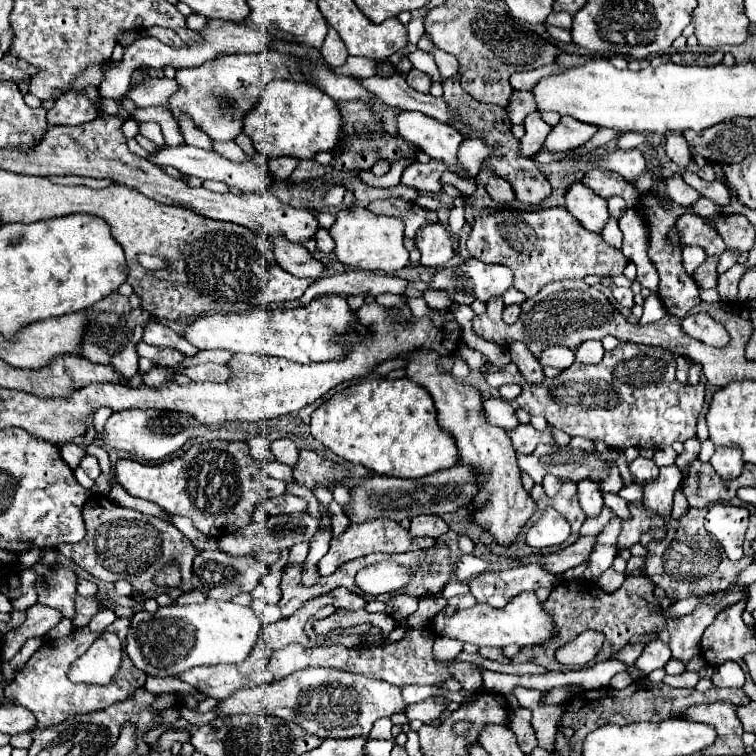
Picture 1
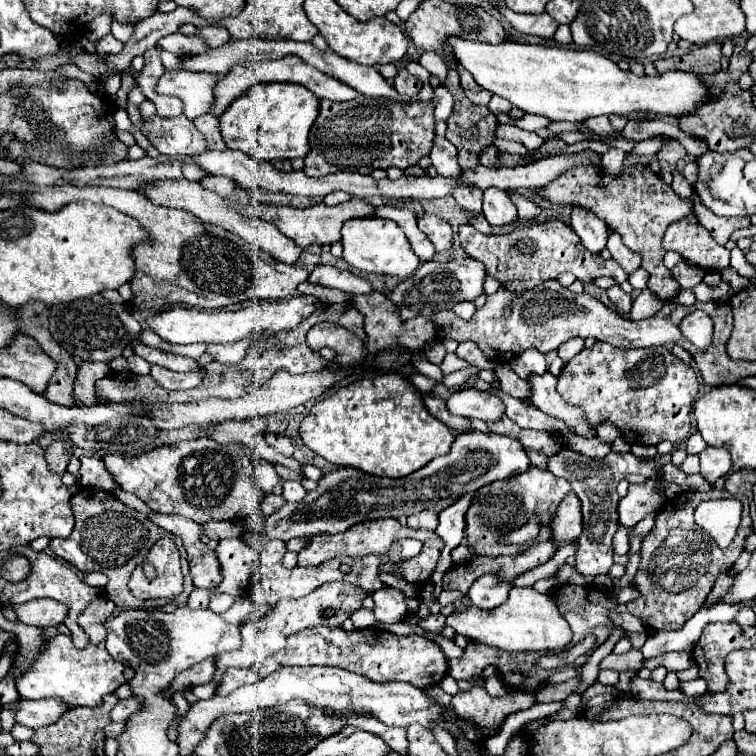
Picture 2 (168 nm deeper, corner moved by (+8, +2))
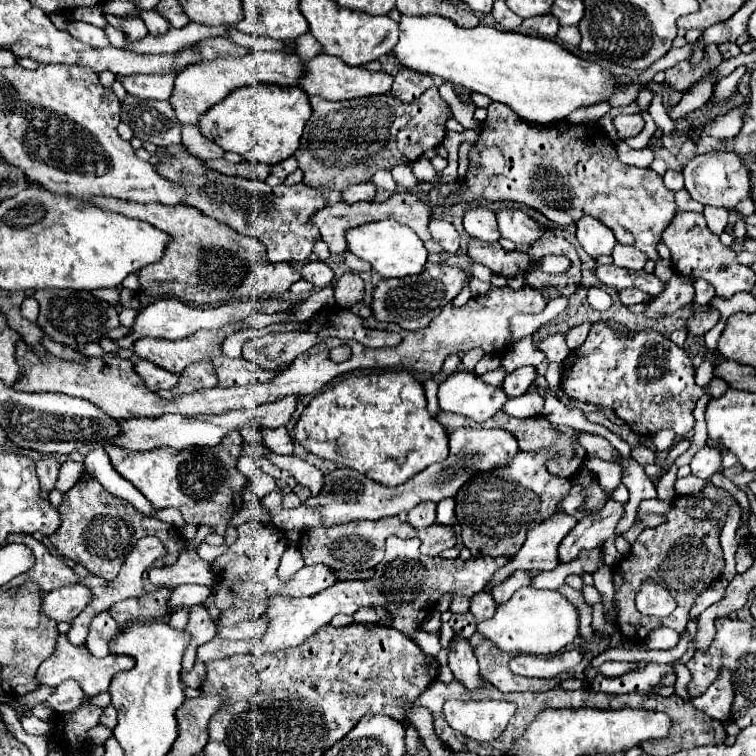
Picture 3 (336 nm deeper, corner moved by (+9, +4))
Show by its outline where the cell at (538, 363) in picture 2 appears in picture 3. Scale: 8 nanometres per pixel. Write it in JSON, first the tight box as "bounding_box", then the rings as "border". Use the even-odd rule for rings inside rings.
{"bounding_box":[502,366,538,398],"border":[[[522,366],[522,368],[514,370],[512,374],[508,374],[508,376],[504,378],[502,388],[504,388],[504,392],[506,392],[510,398],[522,396],[522,394],[528,390],[528,386],[534,382],[536,374],[538,374],[538,372],[536,372],[534,366]]]}

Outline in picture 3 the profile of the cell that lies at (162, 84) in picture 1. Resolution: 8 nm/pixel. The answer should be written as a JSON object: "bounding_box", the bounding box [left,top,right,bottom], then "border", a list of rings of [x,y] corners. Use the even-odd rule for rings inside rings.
{"bounding_box":[172,52,300,124],"border":[[[252,52],[250,56],[242,56],[242,58],[228,56],[228,58],[216,58],[210,62],[202,60],[178,72],[174,82],[174,92],[172,92],[172,108],[182,124],[196,124],[200,116],[204,116],[214,104],[218,104],[224,96],[228,96],[236,88],[258,84],[258,82],[298,86],[296,78],[300,78],[300,58],[288,56],[282,52]]]}

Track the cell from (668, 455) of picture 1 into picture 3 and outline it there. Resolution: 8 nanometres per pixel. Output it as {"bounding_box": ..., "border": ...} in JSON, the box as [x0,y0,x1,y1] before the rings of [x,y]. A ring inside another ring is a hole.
{"bounding_box":[652,430,676,452],"border":[[[660,430],[658,434],[652,436],[652,442],[654,442],[654,446],[656,446],[658,452],[670,450],[674,446],[674,442],[676,442],[676,434],[672,430]]]}

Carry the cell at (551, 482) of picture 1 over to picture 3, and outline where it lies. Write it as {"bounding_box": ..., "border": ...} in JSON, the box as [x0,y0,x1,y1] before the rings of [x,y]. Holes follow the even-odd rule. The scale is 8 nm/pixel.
{"bounding_box":[274,428,518,530],"border":[[[458,428],[450,434],[450,456],[444,462],[438,464],[430,464],[426,470],[418,472],[414,478],[410,478],[406,484],[400,486],[384,486],[378,484],[370,478],[366,478],[364,474],[352,470],[352,468],[336,468],[334,472],[324,476],[324,486],[320,490],[318,496],[310,496],[306,502],[302,502],[298,508],[292,510],[282,510],[274,516],[274,524],[282,530],[310,530],[310,528],[332,528],[332,526],[340,526],[352,520],[380,520],[386,516],[398,516],[400,512],[408,512],[410,508],[414,508],[418,502],[430,500],[430,502],[440,502],[444,498],[454,498],[458,494],[458,490],[464,486],[464,482],[468,482],[472,476],[480,474],[480,472],[490,472],[498,466],[506,466],[516,454],[518,454],[518,442],[516,438],[512,438],[512,434],[508,434],[506,430],[482,430],[482,428]]]}

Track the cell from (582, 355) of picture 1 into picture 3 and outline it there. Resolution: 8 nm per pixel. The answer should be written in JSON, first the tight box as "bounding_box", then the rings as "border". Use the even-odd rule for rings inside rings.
{"bounding_box":[536,334,570,364],"border":[[[552,334],[552,336],[544,338],[544,340],[540,340],[536,346],[538,346],[538,350],[542,350],[546,354],[546,358],[550,362],[558,362],[558,364],[564,362],[566,356],[570,354],[570,348],[566,346],[564,334]]]}

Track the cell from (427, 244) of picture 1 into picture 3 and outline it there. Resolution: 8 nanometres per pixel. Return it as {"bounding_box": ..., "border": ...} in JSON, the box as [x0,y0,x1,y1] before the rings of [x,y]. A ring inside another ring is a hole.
{"bounding_box":[428,220,460,254],"border":[[[430,220],[428,230],[432,234],[432,240],[442,246],[442,252],[454,254],[460,248],[458,232],[454,230],[454,226],[450,222],[446,222],[446,220]]]}

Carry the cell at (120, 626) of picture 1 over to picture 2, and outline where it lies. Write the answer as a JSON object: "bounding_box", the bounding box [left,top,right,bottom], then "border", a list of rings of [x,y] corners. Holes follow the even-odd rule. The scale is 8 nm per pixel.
{"bounding_box":[17,634,135,708],"border":[[[57,634],[53,640],[47,642],[45,650],[41,652],[41,656],[37,660],[37,668],[17,680],[17,692],[23,700],[39,700],[39,698],[47,698],[47,696],[57,696],[71,708],[73,706],[93,708],[103,702],[105,694],[111,694],[121,684],[129,682],[133,678],[133,674],[135,674],[133,668],[113,660],[103,644],[77,650],[69,636]]]}

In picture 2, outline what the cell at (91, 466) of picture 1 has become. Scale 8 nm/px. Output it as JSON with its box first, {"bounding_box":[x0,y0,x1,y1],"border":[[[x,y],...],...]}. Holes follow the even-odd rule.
{"bounding_box":[81,456,117,492],"border":[[[81,456],[81,484],[101,488],[103,492],[113,492],[117,488],[117,482],[109,476],[105,462],[89,456]]]}

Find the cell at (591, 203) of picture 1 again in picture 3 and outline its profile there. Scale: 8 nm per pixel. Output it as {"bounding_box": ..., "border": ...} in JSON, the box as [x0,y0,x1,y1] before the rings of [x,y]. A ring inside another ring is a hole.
{"bounding_box":[576,216,616,256],"border":[[[582,216],[578,222],[576,222],[576,236],[578,236],[578,242],[580,246],[592,256],[600,256],[600,254],[610,254],[616,240],[614,240],[614,234],[612,230],[608,230],[600,220],[592,218],[592,216]]]}

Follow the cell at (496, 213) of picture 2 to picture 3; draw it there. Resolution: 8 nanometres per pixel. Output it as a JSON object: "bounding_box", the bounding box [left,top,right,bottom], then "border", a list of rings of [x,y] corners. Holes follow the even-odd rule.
{"bounding_box":[496,208,540,246],"border":[[[500,208],[496,212],[496,222],[500,234],[518,246],[532,244],[540,236],[540,230],[532,222],[532,218],[526,212],[516,208]]]}

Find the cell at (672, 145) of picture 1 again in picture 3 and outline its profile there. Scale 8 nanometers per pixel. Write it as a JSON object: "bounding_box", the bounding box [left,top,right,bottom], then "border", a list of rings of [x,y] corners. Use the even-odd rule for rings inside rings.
{"bounding_box":[676,188,704,212],"border":[[[684,188],[676,192],[676,204],[678,204],[678,210],[690,210],[690,212],[702,212],[704,210],[704,206],[700,206],[696,200],[692,200]]]}

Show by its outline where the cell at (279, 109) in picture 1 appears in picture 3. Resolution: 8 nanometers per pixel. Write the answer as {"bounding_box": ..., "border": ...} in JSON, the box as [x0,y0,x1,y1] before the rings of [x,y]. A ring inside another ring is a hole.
{"bounding_box":[200,84,312,164],"border":[[[252,84],[232,90],[224,100],[214,104],[208,114],[200,118],[202,134],[214,140],[222,150],[236,152],[246,160],[278,164],[300,148],[302,130],[312,114],[310,98],[296,86]]]}

